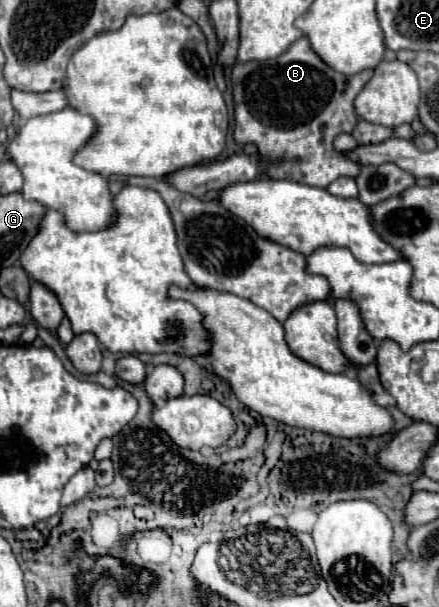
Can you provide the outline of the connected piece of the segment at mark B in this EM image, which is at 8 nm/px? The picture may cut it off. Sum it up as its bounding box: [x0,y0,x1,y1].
[232,38,374,188]

